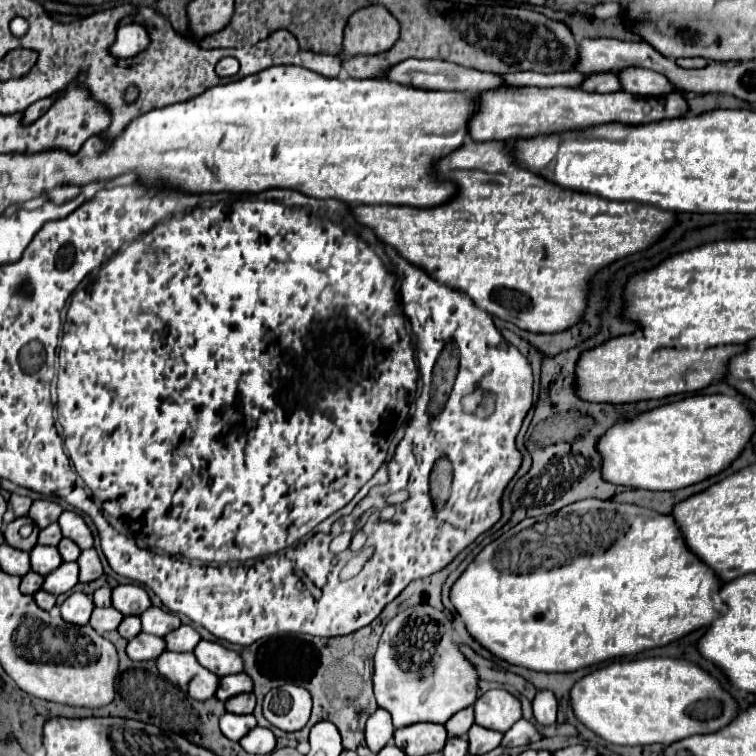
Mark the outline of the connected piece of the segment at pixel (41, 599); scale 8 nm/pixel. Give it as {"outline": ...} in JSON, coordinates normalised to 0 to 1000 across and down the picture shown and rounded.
{"outline":[[[53,782],[53,784],[45,784],[45,792],[50,798],[53,806],[58,808],[66,808],[71,800],[74,800],[74,790],[69,784],[61,784],[61,782]]]}

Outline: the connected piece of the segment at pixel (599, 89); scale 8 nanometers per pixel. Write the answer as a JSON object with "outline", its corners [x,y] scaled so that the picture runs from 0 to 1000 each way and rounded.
{"outline":[[[788,97],[772,107],[770,118],[780,123],[812,123],[823,120],[823,112],[812,97]]]}

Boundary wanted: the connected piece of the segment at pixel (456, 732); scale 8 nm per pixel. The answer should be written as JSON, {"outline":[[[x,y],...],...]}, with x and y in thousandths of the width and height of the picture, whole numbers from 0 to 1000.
{"outline":[[[622,933],[619,938],[611,938],[608,943],[595,948],[595,954],[590,956],[593,975],[616,975],[624,956],[627,956],[627,933]]]}

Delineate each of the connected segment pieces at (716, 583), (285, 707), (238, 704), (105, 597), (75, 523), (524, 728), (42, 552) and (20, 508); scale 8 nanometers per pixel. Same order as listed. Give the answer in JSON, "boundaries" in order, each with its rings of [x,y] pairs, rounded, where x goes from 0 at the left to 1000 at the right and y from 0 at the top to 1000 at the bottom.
{"boundaries":[[[[772,660],[762,663],[738,679],[730,681],[714,681],[706,687],[693,687],[675,702],[664,708],[664,713],[648,718],[630,739],[627,745],[614,755],[614,761],[601,771],[598,776],[598,798],[603,808],[611,813],[622,840],[635,848],[643,858],[648,858],[656,869],[688,880],[696,885],[706,888],[725,888],[725,890],[746,890],[746,888],[765,888],[788,877],[799,877],[804,872],[815,869],[828,869],[828,866],[841,866],[854,858],[865,856],[878,856],[926,829],[937,829],[939,821],[952,816],[958,808],[958,800],[944,792],[944,784],[950,784],[955,776],[952,763],[937,753],[913,726],[905,721],[905,710],[899,705],[899,697],[886,681],[873,681],[870,676],[852,673],[844,668],[831,668],[831,665],[815,665],[815,663],[794,663],[794,660]]],[[[389,903],[360,911],[349,925],[349,948],[373,967],[397,967],[413,940],[410,917]]],[[[320,917],[299,927],[299,940],[312,943],[312,946],[328,946],[336,940],[336,933],[339,933],[336,917]]],[[[135,776],[135,779],[130,779],[124,784],[124,800],[127,803],[143,803],[143,800],[148,800],[146,790],[148,790],[148,779],[146,776]]],[[[85,676],[77,687],[85,710],[95,713],[106,726],[119,726],[124,721],[124,710],[122,702],[116,700],[116,694],[111,692],[111,687],[98,679],[98,676]]],[[[688,951],[675,967],[667,970],[667,978],[664,978],[664,985],[667,988],[685,988],[685,985],[701,985],[701,983],[709,983],[714,980],[717,972],[714,967],[696,951]]],[[[48,721],[40,731],[40,742],[42,742],[42,755],[56,761],[63,761],[82,747],[77,724],[61,724],[61,721]]],[[[16,655],[13,663],[16,663],[16,671],[19,671],[21,684],[34,681],[37,673],[40,673],[40,668],[42,668],[42,660],[40,657],[29,657],[29,655]]]]}

